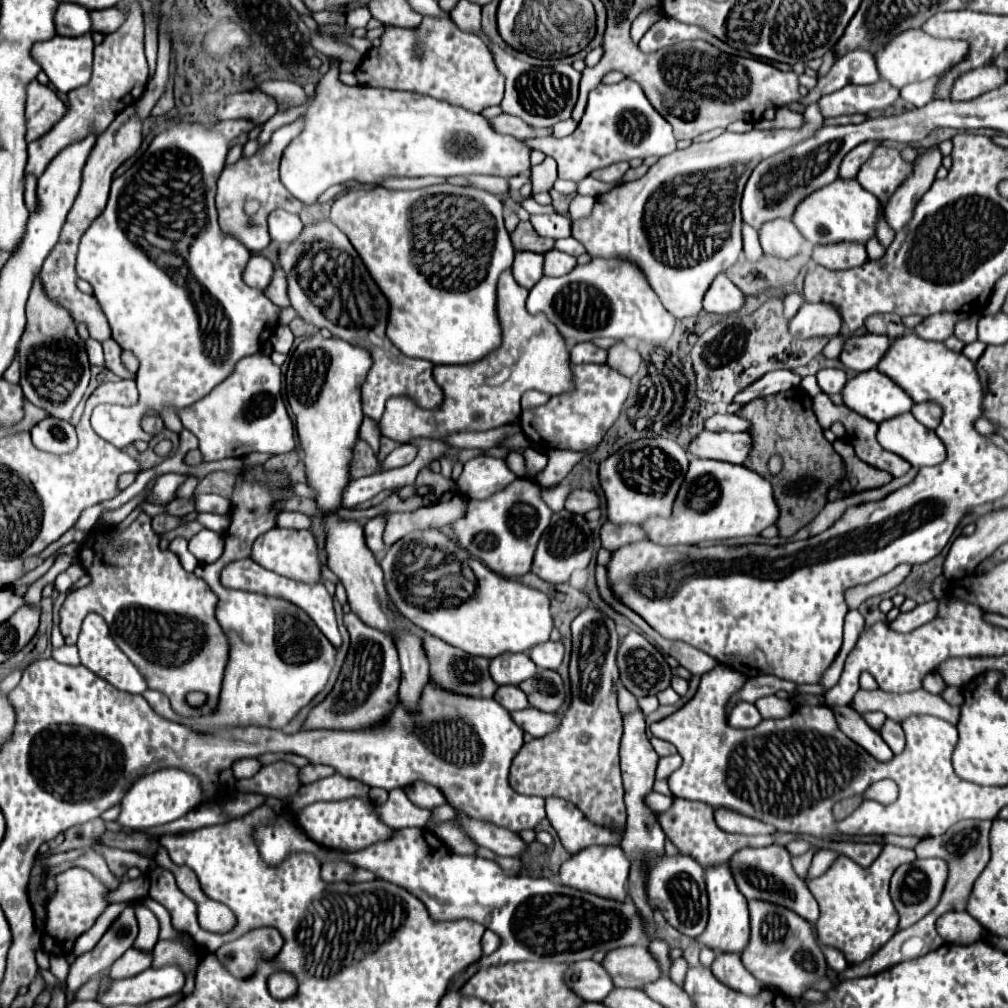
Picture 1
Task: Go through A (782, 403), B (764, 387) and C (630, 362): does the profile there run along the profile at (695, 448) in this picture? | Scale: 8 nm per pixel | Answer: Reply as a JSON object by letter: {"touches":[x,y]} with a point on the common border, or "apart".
{"A":{"touches":[752,447]},"B":"apart","C":"apart"}

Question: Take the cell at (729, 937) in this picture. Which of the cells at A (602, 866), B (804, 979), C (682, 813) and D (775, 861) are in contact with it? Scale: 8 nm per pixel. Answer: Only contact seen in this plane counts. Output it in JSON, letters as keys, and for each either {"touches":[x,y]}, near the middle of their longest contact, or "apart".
{"A":"apart","B":{"touches":[749,926]},"C":{"touches":[716,863]},"D":{"touches":[736,883]}}

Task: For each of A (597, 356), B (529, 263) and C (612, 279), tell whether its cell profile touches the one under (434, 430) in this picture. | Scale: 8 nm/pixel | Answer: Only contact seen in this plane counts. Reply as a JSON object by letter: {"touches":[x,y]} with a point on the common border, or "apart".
{"A":{"touches":[569,354]},"B":{"touches":[517,281]},"C":{"touches":[545,318]}}

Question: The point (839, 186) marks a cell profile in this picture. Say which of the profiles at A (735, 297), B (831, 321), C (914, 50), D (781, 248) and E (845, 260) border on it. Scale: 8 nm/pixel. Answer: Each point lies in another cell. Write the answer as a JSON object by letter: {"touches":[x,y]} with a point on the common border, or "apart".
{"A":"apart","B":"apart","C":"apart","D":{"touches":[799,230]},"E":{"touches":[839,242]}}

